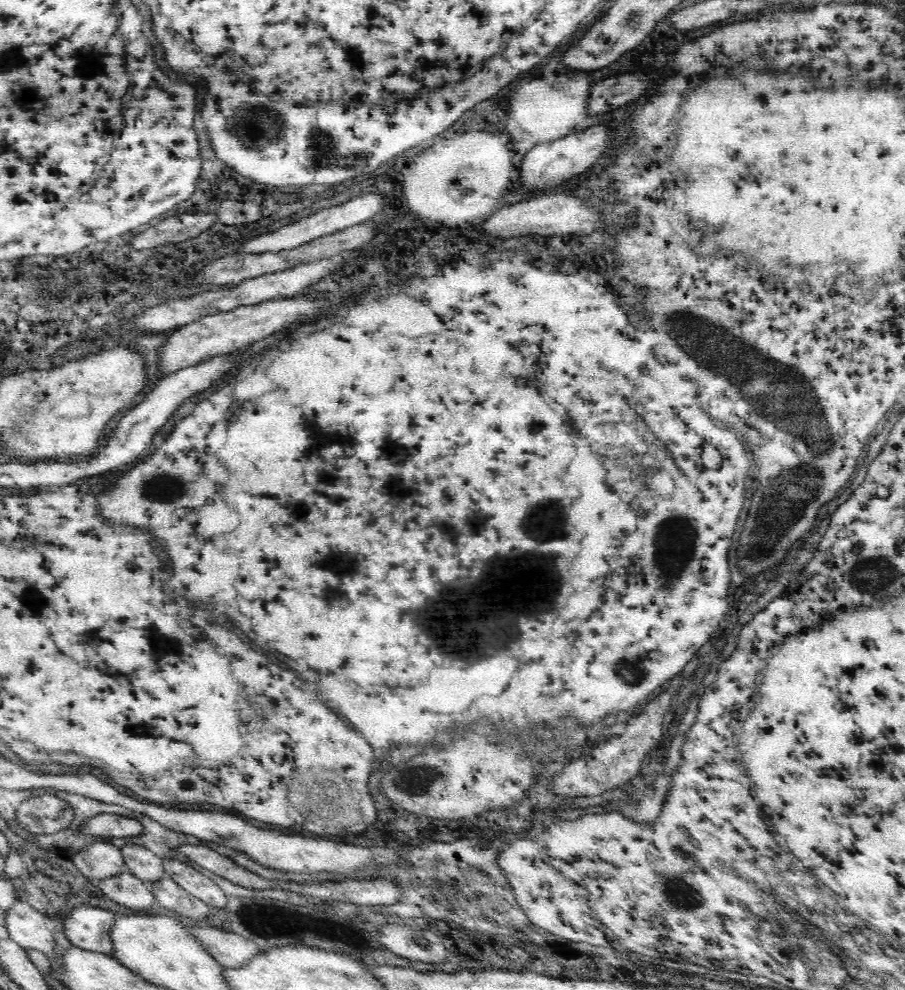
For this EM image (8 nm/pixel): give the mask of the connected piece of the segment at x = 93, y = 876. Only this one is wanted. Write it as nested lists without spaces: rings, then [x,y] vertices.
[[[105,840],[79,850],[72,859],[78,871],[96,885],[102,880],[118,876],[127,868],[123,852]]]

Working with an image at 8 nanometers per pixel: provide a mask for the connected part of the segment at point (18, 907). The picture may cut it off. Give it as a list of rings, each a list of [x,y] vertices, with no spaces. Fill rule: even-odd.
[[[17,896],[17,902],[7,912],[7,932],[9,938],[22,949],[32,949],[40,953],[52,954],[56,948],[53,934],[48,928],[44,928],[40,912],[36,912],[28,901]]]

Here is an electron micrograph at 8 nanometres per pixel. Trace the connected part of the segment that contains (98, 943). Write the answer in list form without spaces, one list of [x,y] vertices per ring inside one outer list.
[[[74,908],[64,920],[63,933],[71,945],[84,951],[111,955],[113,952],[110,932],[116,916],[107,908]]]

